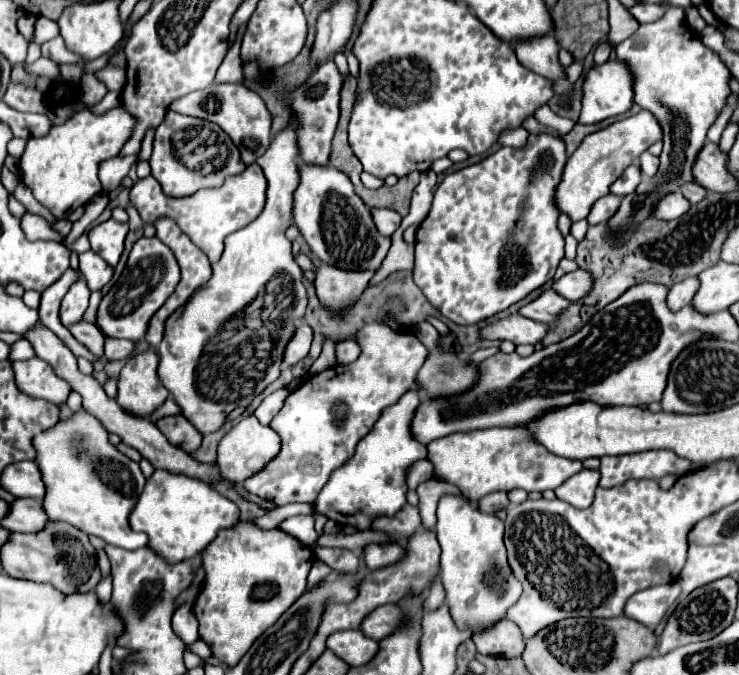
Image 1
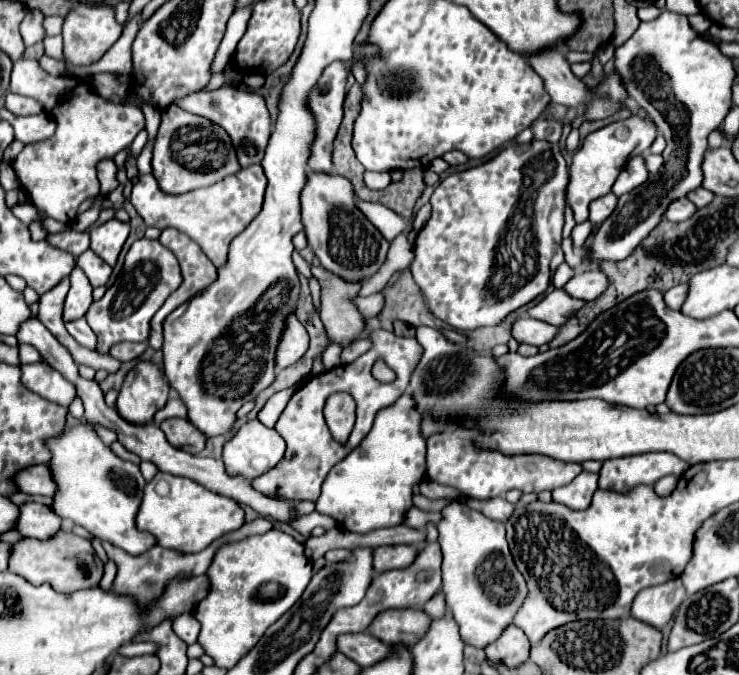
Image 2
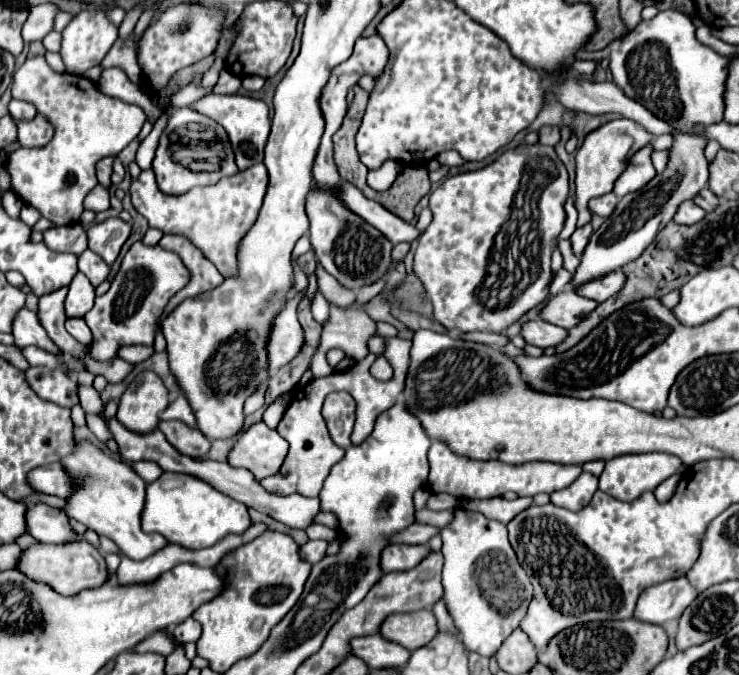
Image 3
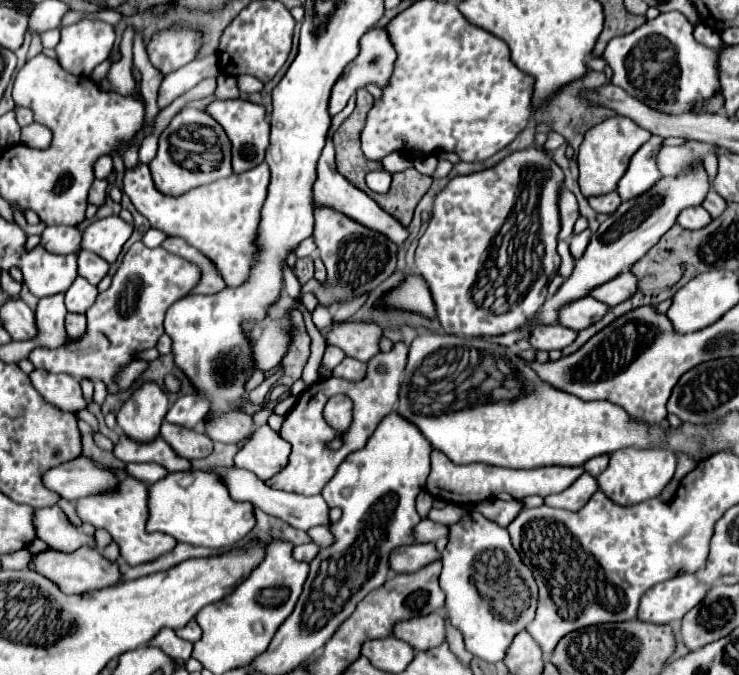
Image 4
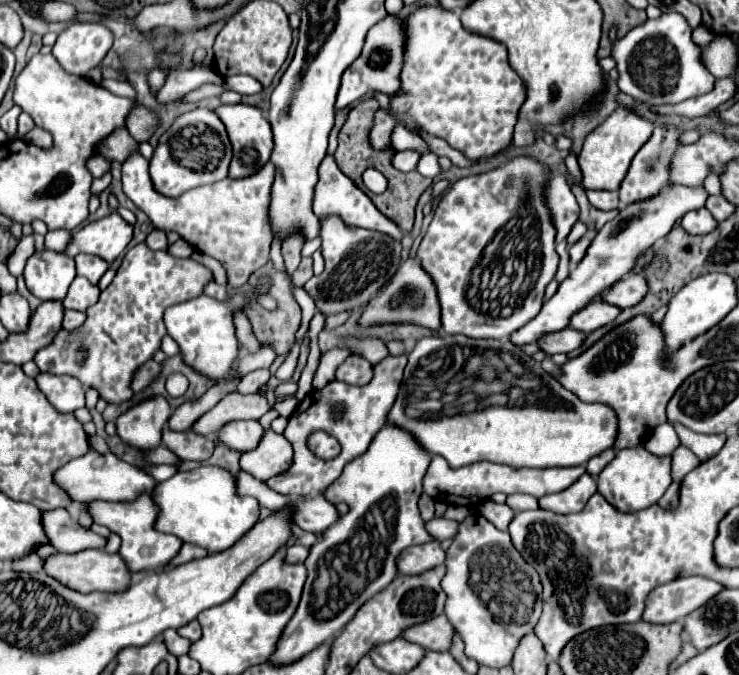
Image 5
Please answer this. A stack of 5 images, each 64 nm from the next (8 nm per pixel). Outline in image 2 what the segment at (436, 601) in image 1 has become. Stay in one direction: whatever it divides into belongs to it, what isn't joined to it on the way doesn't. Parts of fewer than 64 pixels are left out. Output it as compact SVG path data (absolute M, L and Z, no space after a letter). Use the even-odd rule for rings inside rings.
M436 594L430 602L426 602L424 604L424 612L428 612L432 618L444 618L444 614L446 614L444 594Z

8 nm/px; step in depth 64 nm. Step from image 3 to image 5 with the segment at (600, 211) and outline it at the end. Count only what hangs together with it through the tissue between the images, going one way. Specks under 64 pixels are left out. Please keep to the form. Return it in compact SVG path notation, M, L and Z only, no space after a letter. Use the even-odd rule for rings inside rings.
M586 190L586 196L590 200L592 206L600 208L600 210L612 210L620 206L618 200L618 192L606 192L606 190Z

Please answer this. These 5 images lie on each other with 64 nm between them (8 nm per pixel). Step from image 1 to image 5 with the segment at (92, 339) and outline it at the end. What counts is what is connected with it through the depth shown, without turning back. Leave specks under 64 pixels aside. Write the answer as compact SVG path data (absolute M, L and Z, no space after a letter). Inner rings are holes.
M64 308L64 322L62 322L64 328L74 330L74 328L78 328L80 324L84 324L84 320L86 320L86 314L84 314L84 312L76 312L76 310Z

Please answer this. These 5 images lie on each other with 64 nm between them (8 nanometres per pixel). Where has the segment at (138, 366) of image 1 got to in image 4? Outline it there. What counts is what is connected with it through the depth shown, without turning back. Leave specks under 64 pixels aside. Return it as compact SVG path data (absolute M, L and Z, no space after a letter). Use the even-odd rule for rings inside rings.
M154 382L144 384L118 410L118 428L130 440L152 442L160 434L160 424L168 412L168 398Z

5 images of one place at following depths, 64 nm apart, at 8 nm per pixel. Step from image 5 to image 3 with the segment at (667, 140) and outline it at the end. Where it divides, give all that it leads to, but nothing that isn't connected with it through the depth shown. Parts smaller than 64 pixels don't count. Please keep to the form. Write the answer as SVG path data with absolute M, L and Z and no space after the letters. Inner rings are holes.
M648 144L632 156L626 170L616 180L614 192L618 198L624 198L626 194L644 188L644 184L648 184L648 180L652 180L652 176L656 176L656 170L652 168L652 160L650 160L652 152L654 152L654 148L652 148L652 144Z

